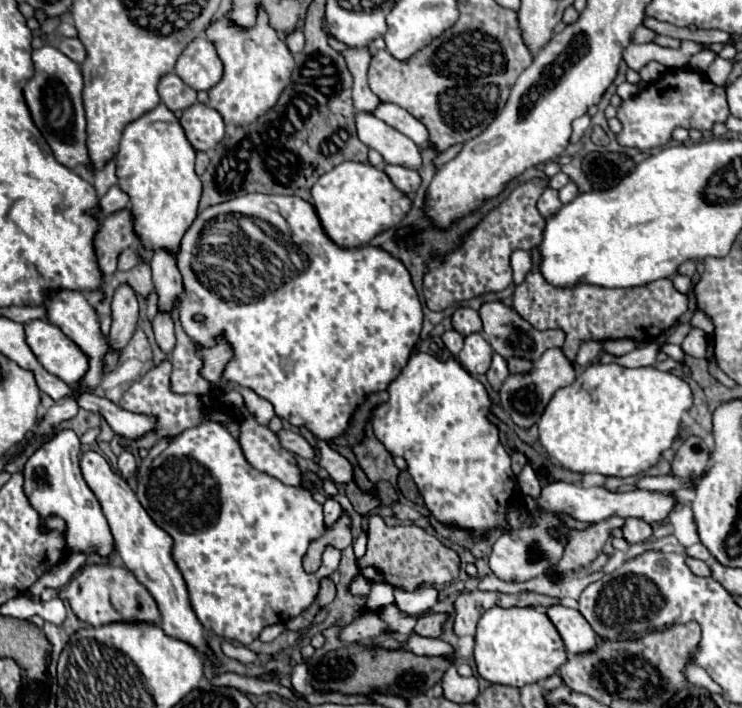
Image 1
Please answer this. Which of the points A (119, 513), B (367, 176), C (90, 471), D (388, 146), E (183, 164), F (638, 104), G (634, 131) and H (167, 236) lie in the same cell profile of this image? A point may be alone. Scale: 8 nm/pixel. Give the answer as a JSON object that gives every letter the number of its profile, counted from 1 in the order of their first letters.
{"A":1,"B":2,"C":1,"D":3,"E":4,"F":5,"G":5,"H":4}

